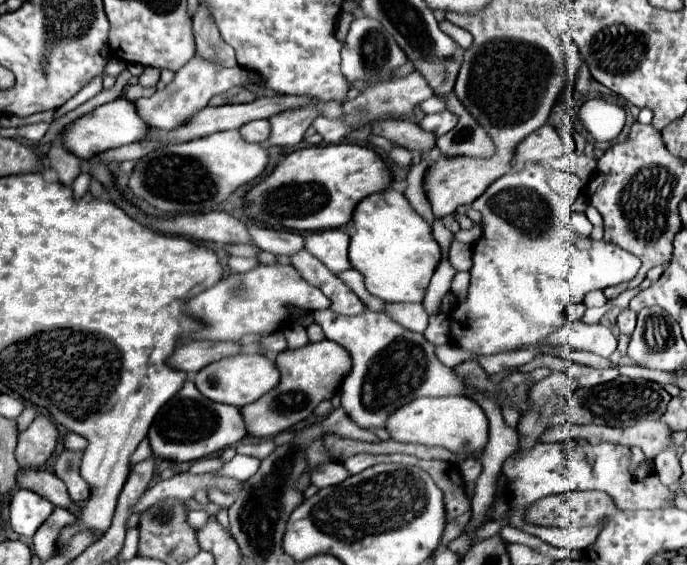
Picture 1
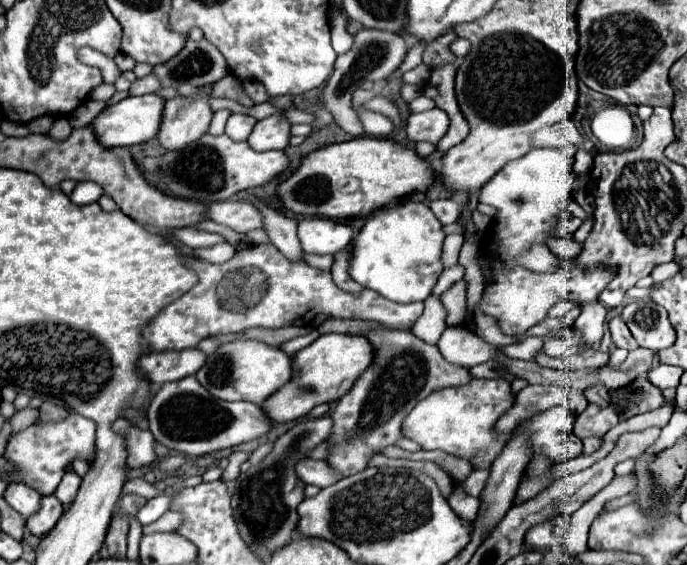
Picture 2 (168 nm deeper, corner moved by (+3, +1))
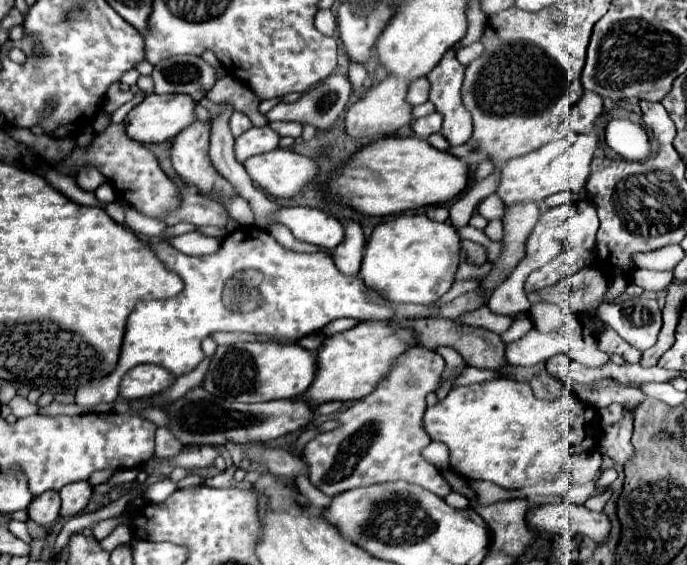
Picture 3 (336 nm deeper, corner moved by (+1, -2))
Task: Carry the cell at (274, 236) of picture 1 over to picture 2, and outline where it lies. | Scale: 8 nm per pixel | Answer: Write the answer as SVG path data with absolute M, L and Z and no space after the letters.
M228 199L228 201L216 201L212 205L206 205L206 217L238 233L246 233L250 229L262 227L260 213L252 205L246 205L242 201Z

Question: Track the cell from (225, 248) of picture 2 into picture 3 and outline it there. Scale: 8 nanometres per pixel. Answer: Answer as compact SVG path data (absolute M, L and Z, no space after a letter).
M200 232L176 236L170 240L170 244L188 256L208 256L208 254L214 254L220 250L218 238L212 238L212 236L206 236Z

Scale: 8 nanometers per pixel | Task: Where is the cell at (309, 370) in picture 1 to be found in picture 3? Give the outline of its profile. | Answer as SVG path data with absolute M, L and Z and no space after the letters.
M362 322L350 328L350 336L346 332L326 336L322 346L316 350L314 382L298 398L314 408L332 400L360 400L374 390L374 384L378 384L386 374L394 356L410 348L410 344L416 344L414 332L408 328L390 328L388 322Z

